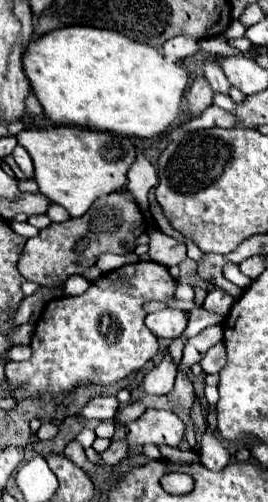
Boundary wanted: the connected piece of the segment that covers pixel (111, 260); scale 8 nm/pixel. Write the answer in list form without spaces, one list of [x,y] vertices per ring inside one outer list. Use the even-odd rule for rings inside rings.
[[[135,252],[127,253],[124,255],[117,255],[112,253],[103,253],[99,256],[96,265],[103,272],[110,272],[125,264],[139,262],[139,257]]]

